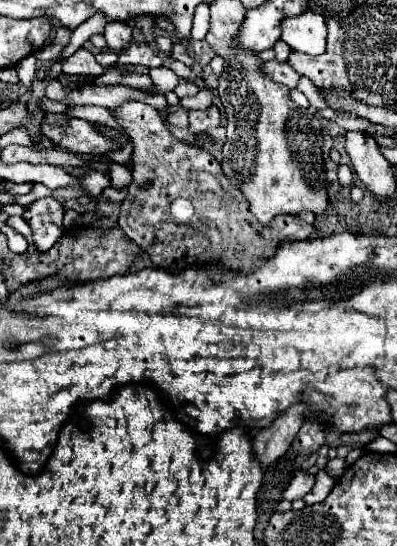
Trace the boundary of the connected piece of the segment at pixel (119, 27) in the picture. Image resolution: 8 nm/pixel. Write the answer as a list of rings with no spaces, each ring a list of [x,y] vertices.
[[[109,22],[105,26],[105,40],[107,40],[107,46],[111,50],[123,50],[129,46],[131,42],[131,34],[133,34],[133,28],[125,22]]]

